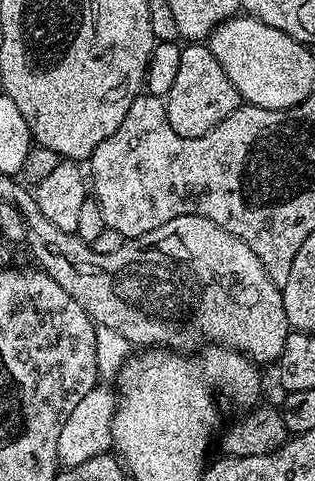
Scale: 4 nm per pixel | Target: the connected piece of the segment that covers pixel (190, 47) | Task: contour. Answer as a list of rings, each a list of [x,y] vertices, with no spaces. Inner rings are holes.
[[[188,42],[181,47],[178,75],[174,78],[174,86],[166,94],[166,107],[170,126],[179,136],[193,140],[205,136],[218,122],[222,122],[242,101],[234,82],[226,78],[226,70],[214,58],[214,54],[204,42]]]

